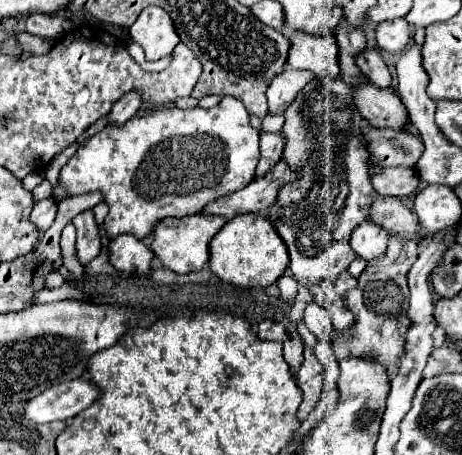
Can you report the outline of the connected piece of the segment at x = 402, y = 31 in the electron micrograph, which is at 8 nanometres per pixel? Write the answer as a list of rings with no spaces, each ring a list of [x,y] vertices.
[[[405,18],[381,22],[377,24],[375,32],[377,32],[377,44],[389,52],[403,50],[411,40],[411,28],[407,26]]]

